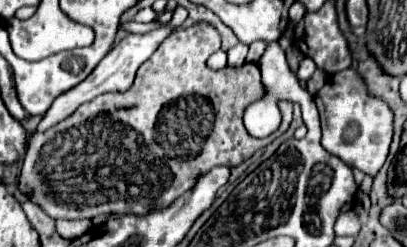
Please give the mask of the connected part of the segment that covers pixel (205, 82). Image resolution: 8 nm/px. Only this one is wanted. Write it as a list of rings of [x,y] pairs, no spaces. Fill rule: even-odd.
[[[198,21],[186,29],[176,29],[162,41],[154,55],[140,65],[128,91],[98,95],[96,99],[80,105],[70,117],[54,125],[44,135],[34,135],[18,179],[20,193],[28,195],[28,199],[52,219],[80,219],[76,213],[84,213],[84,219],[92,219],[102,213],[146,215],[154,209],[170,207],[198,183],[200,175],[208,173],[212,167],[236,167],[250,159],[258,149],[272,143],[288,129],[292,121],[292,101],[280,101],[282,125],[278,135],[270,135],[266,139],[252,137],[242,123],[242,113],[252,101],[266,95],[260,69],[256,63],[224,67],[220,71],[208,69],[206,59],[220,49],[220,43],[222,39],[218,29],[208,21]],[[146,173],[150,173],[150,179],[144,177]]]

